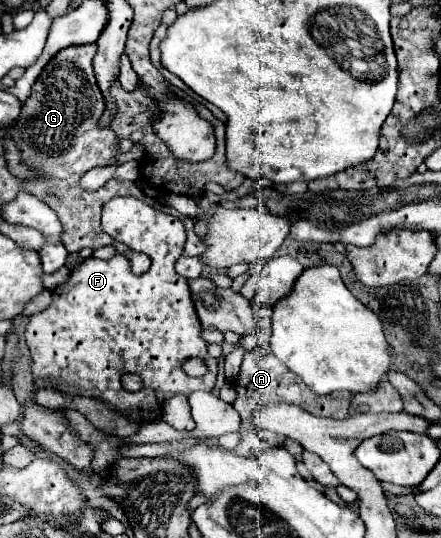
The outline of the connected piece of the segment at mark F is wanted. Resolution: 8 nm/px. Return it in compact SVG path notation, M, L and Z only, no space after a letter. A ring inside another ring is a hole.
M112 198L102 210L102 218L128 218L128 248L148 254L152 266L146 274L134 276L130 272L128 258L122 254L116 254L110 260L86 258L64 284L52 290L52 304L44 312L30 316L26 328L26 342L32 354L32 372L34 376L42 378L50 376L54 384L64 392L102 398L116 410L126 410L136 420L144 422L156 416L162 410L164 400L170 398L174 392L210 392L216 382L218 362L208 356L206 342L200 338L200 322L192 306L188 280L178 276L174 270L174 262L176 258L180 258L186 242L184 224L170 214L154 210L138 198ZM188 358L202 358L208 366L208 372L202 378L186 376L182 372L182 362ZM124 372L138 374L142 378L142 390L126 392L120 382L120 376Z

